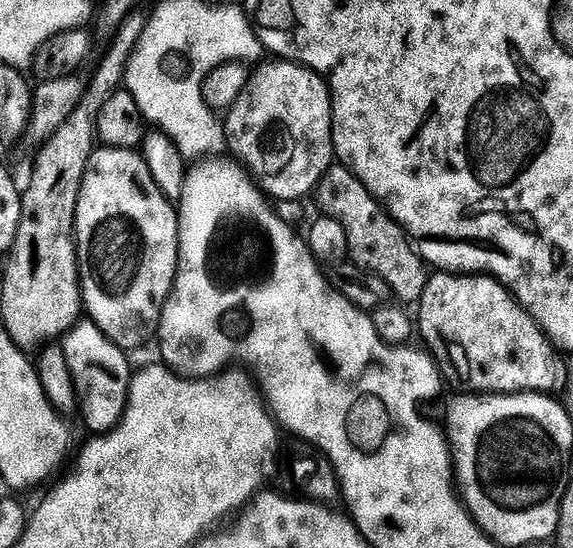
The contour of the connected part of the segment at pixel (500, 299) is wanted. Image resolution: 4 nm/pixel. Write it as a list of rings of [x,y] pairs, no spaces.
[[[437,272],[430,277],[425,286],[425,291],[419,303],[421,311],[415,314],[416,321],[419,323],[419,334],[422,334],[435,349],[445,349],[445,354],[449,357],[449,362],[453,365],[453,370],[466,382],[470,391],[479,394],[523,394],[526,392],[549,392],[552,386],[556,384],[557,378],[553,375],[553,354],[554,347],[548,338],[542,334],[538,328],[536,320],[517,303],[517,299],[501,285],[495,278],[488,276],[458,276],[448,272]]]

